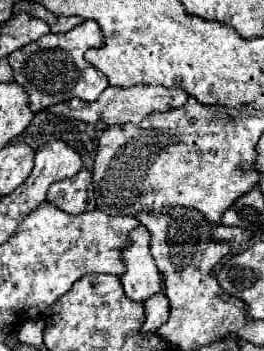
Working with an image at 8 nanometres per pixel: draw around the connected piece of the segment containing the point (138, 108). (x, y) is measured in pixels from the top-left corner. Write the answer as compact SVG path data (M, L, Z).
M136 84L130 88L120 88L120 86L108 86L98 100L94 102L82 102L78 98L72 98L68 102L60 102L54 104L52 108L48 108L54 114L62 114L66 118L74 118L74 120L82 120L82 122L104 122L106 126L110 124L138 124L142 122L150 112L162 112L162 110L172 110L172 108L180 108L184 102L188 100L188 94L178 90L178 88L164 88L164 86L146 86L146 84Z

